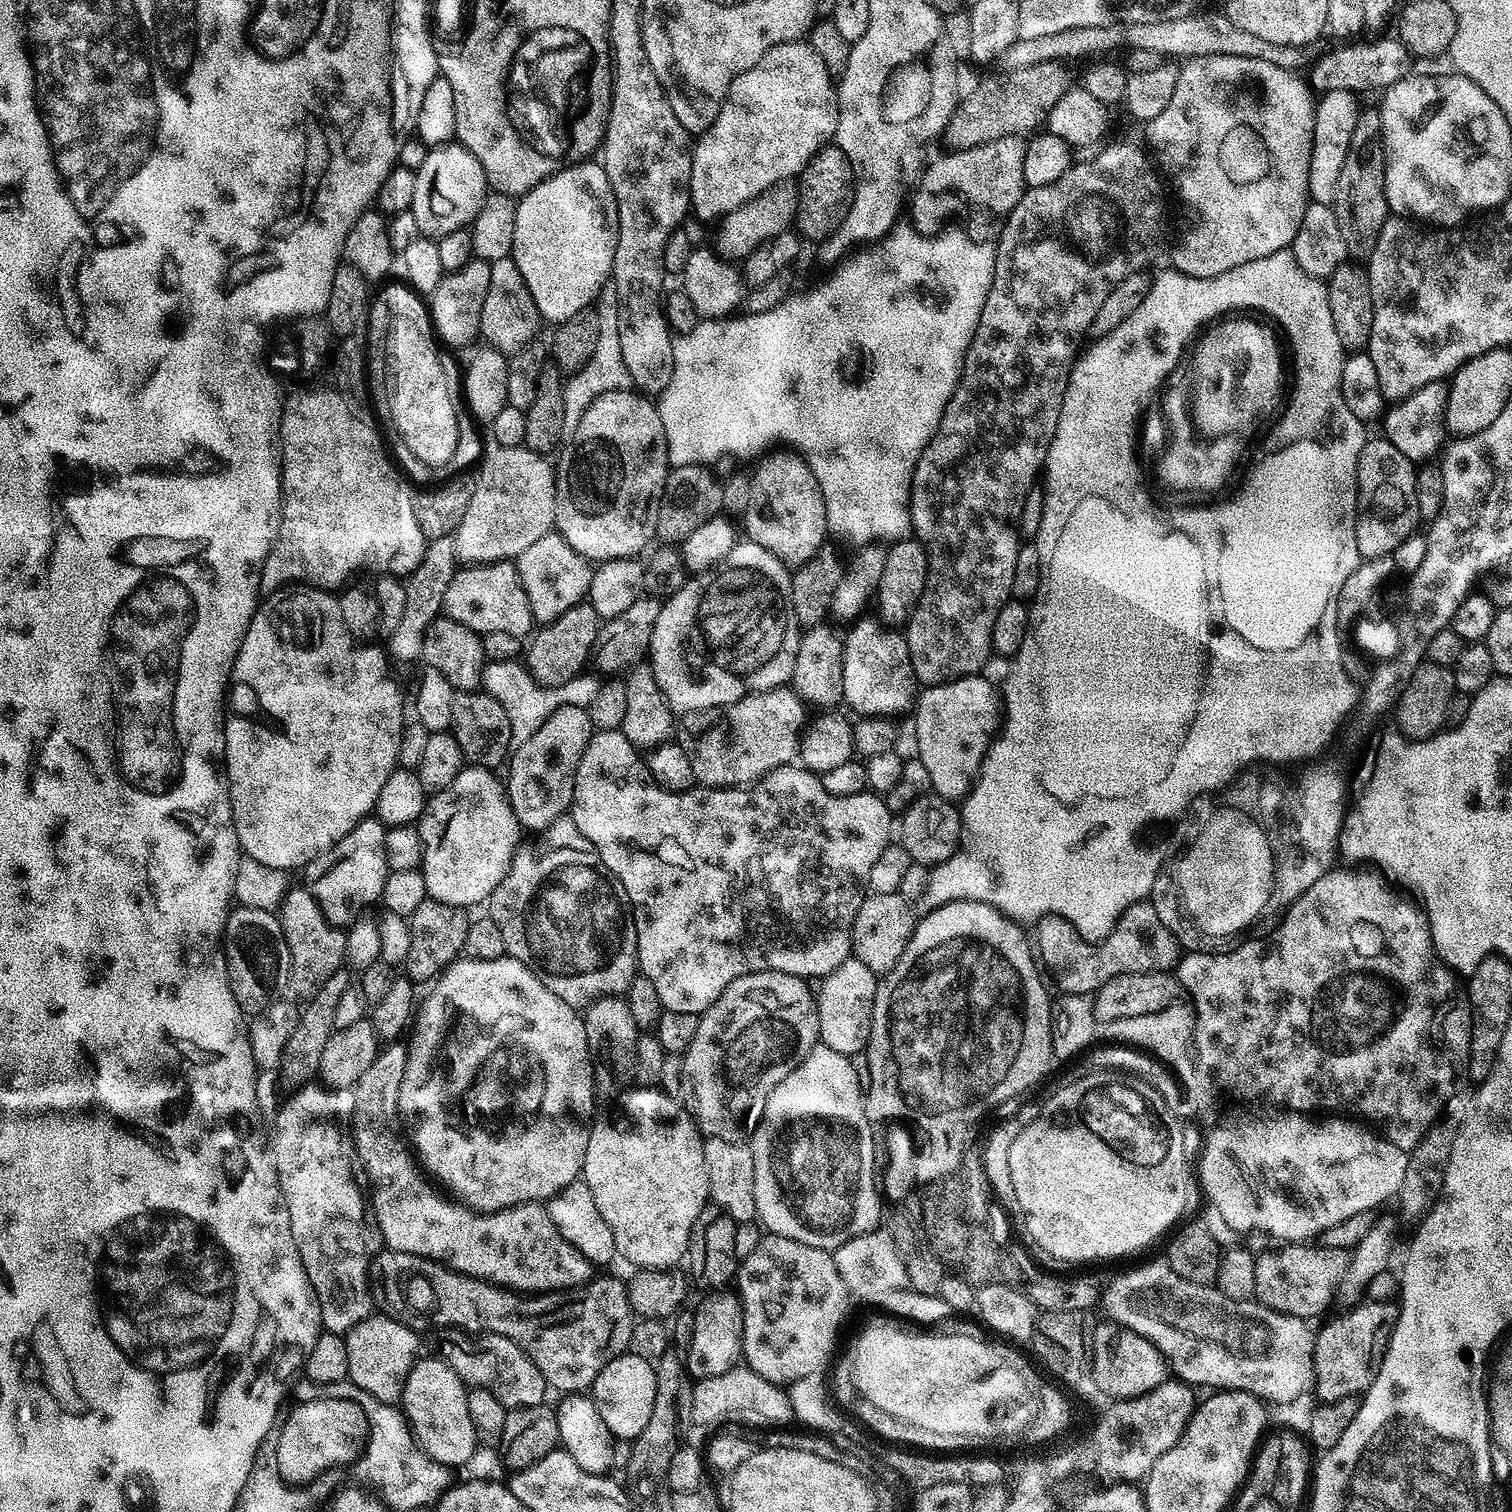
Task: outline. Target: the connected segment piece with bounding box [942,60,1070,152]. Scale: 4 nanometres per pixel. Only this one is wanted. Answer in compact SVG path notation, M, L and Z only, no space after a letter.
M1047 60L1034 66L1004 70L997 80L982 81L965 100L963 97L957 103L956 111L944 128L943 142L949 144L949 149L961 152L998 138L1035 133L1047 121L1050 110L1054 110L1054 102L1070 87L1064 68L1067 67L1063 63Z

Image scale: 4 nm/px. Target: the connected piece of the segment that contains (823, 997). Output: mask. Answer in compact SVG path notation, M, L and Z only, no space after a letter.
M855 958L842 962L842 966L819 981L820 992L818 988L816 996L816 1013L820 1023L819 1043L849 1058L867 1049L877 983L877 973L862 966L862 962Z

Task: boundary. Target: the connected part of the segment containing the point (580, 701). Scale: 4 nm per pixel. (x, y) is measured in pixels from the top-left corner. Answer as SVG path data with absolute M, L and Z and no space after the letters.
M516 660L488 662L484 665L482 688L498 702L502 702L502 710L506 710L506 718L510 718L512 748L515 749L522 746L522 742L526 742L526 738L530 738L530 734L534 734L534 730L538 730L538 726L542 726L542 722L546 722L546 718L554 710L562 706L587 708L590 702L594 702L594 694L598 694L601 681L595 675L588 675L578 675L562 686L544 688L529 674L523 663Z

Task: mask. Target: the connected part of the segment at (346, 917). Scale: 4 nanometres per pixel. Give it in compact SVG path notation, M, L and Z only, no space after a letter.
M369 818L354 826L346 838L342 838L330 850L314 858L302 869L303 887L316 899L322 914L337 926L347 926L365 911L367 904L376 904L382 894L389 871L384 853L384 829L375 818Z

